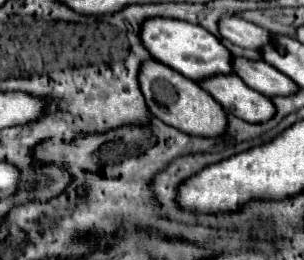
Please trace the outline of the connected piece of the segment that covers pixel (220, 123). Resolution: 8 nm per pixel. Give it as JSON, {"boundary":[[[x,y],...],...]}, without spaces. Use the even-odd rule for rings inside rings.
{"boundary":[[[146,61],[140,71],[140,89],[144,93],[144,99],[148,103],[148,109],[154,117],[164,121],[166,125],[172,125],[188,135],[200,135],[200,137],[220,137],[228,129],[228,117],[224,107],[198,83],[192,79],[186,79],[184,75],[178,75],[178,71],[158,63],[158,61]]]}

